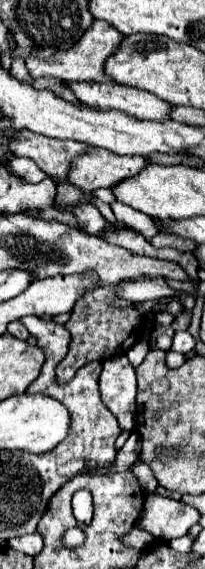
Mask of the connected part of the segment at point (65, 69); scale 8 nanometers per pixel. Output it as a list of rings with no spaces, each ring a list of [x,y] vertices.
[[[94,21],[92,27],[84,33],[84,37],[68,51],[60,51],[56,55],[52,55],[50,59],[32,59],[32,57],[26,57],[26,67],[30,71],[32,77],[56,77],[64,83],[72,83],[72,81],[110,81],[110,83],[116,83],[112,81],[106,73],[104,73],[104,61],[108,59],[108,53],[112,53],[112,49],[116,49],[116,45],[120,45],[120,41],[124,39],[122,33],[116,33],[116,29],[112,29],[112,25],[104,25],[104,21]]]

